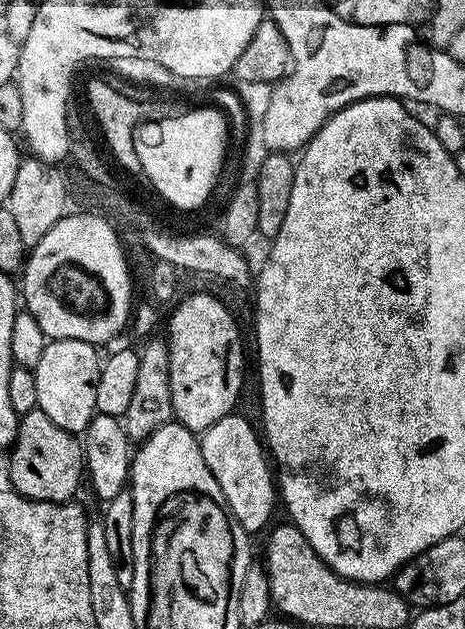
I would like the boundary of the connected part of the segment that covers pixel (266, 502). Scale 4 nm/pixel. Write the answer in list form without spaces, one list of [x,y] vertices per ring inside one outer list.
[[[240,413],[224,415],[219,421],[215,421],[215,425],[200,432],[199,442],[203,461],[207,461],[211,477],[219,481],[219,489],[223,489],[223,497],[227,497],[227,505],[235,521],[239,521],[239,525],[247,532],[256,533],[266,526],[265,531],[270,526],[269,518],[273,515],[275,475],[266,448],[259,438],[258,428],[247,422]]]

